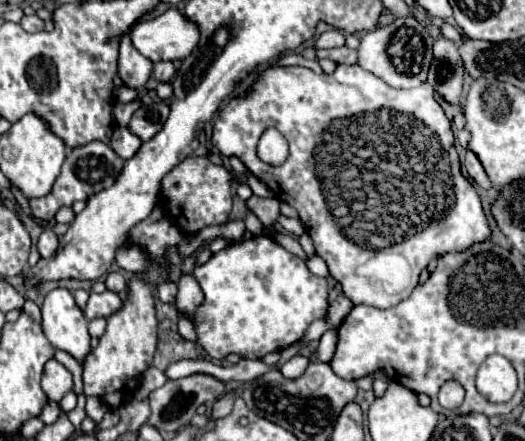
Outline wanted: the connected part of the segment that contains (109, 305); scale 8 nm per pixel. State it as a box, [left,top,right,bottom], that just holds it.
[85,291,123,321]

